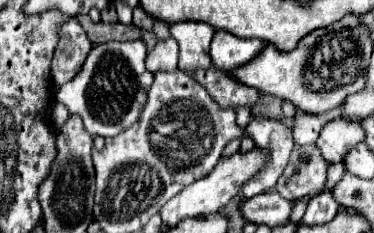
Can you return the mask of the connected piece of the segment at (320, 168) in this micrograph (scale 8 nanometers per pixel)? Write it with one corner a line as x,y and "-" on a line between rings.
294,146
288,166
278,178
276,190
282,198
296,202
310,192
324,190
328,162
320,154
318,146

